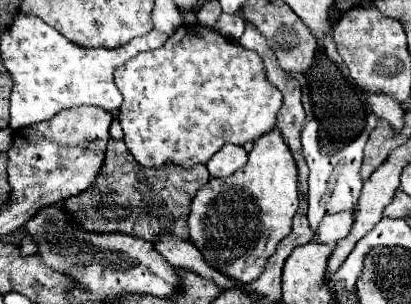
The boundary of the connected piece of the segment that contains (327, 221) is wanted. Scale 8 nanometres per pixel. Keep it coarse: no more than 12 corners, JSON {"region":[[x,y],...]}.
{"region":[[353,211],[327,215],[315,241],[335,245],[349,233]]}

